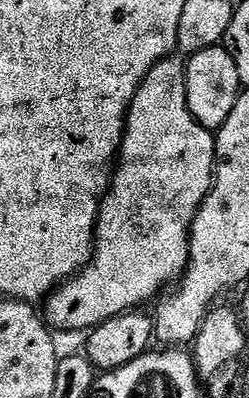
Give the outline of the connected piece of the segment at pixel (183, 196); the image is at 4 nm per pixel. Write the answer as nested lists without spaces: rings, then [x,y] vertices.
[[[178,56],[160,60],[140,84],[138,97],[132,100],[126,114],[122,149],[118,152],[110,189],[102,197],[98,222],[94,225],[94,257],[83,270],[66,279],[45,299],[44,318],[55,331],[89,332],[102,322],[137,311],[145,307],[142,306],[145,302],[153,303],[163,293],[162,286],[186,273],[190,259],[190,229],[214,183],[214,140],[215,135],[200,125],[186,107],[185,61]]]

